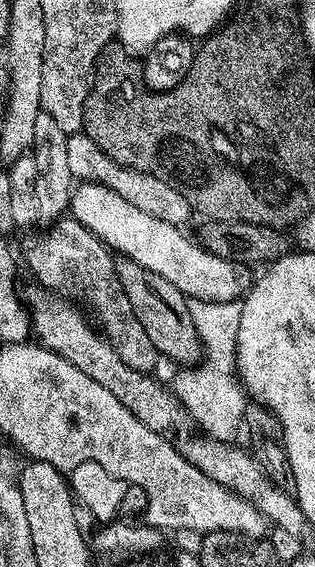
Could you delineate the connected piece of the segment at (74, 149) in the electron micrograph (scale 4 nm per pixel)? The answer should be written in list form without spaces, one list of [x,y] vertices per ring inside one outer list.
[[[86,133],[68,135],[66,157],[73,179],[80,182],[102,184],[106,188],[110,188],[110,192],[118,192],[118,196],[122,196],[122,200],[130,200],[130,204],[134,204],[134,208],[142,208],[142,212],[150,212],[150,216],[158,216],[158,220],[166,220],[166,224],[183,227],[184,221],[190,216],[193,217],[192,205],[171,182],[163,182],[154,176],[131,170],[110,160],[110,156],[106,156],[106,152],[102,152],[102,148],[98,148],[98,144],[94,144],[94,140],[90,140],[90,136]]]

